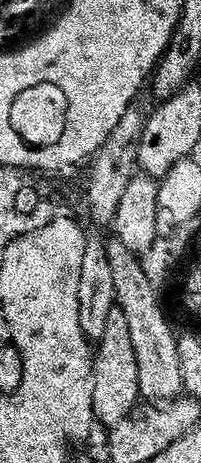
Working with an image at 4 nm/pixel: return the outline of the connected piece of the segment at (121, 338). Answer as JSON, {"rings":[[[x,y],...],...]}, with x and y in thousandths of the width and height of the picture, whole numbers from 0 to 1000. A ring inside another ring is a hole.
{"rings":[[[582,657],[537,680],[522,717],[498,739],[493,756],[468,773],[463,816],[473,821],[473,905],[527,916],[522,922],[577,920],[642,901],[682,883],[701,862],[697,797],[682,786],[682,760],[647,721],[647,700],[627,678]]]}

